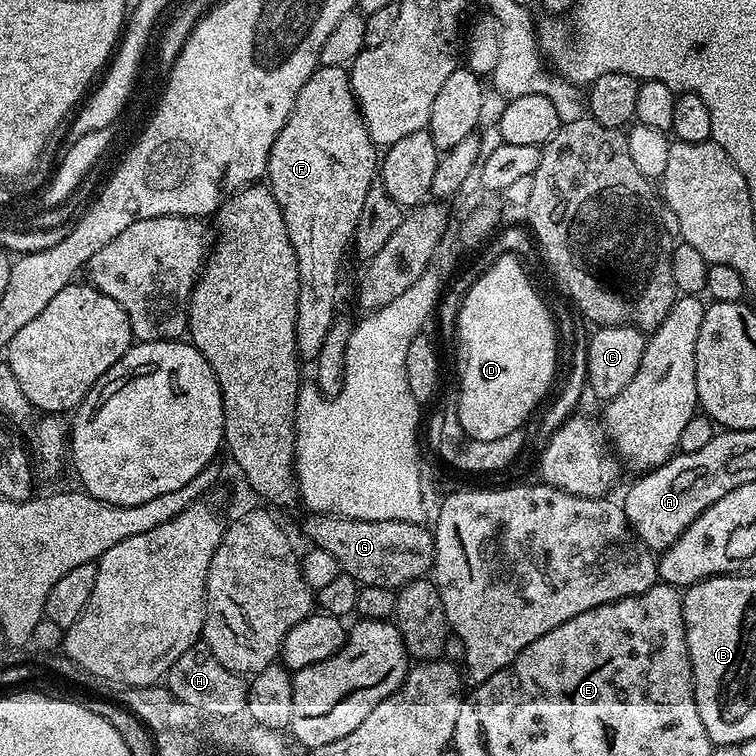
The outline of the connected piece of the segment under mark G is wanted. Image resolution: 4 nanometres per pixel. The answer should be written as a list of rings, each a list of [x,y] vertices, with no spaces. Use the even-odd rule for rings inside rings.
[[[308,514],[304,520],[307,543],[326,550],[326,554],[334,554],[341,569],[353,576],[357,584],[393,590],[403,588],[412,580],[427,577],[433,571],[436,542],[433,533],[426,529],[424,524],[351,520],[327,514]]]

